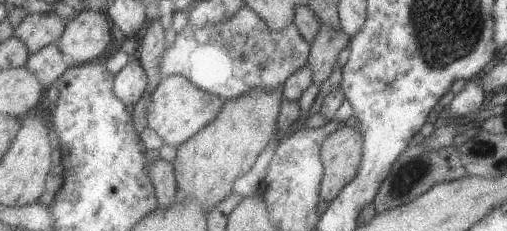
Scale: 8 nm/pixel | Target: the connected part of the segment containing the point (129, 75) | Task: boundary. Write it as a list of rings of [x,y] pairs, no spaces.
[[[138,56],[116,75],[117,96],[129,106],[136,106],[150,88],[150,76]]]

